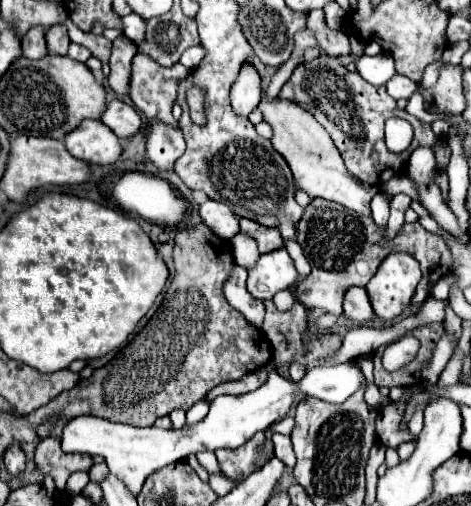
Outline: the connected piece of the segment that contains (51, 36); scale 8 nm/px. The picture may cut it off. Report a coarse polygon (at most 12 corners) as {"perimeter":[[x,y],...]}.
{"perimeter":[[63,24],[45,30],[49,54],[65,56],[69,36]]}

